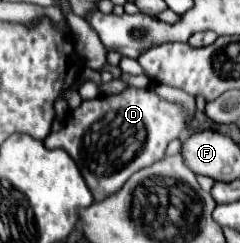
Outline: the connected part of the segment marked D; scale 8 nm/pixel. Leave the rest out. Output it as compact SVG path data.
M148 87L146 89L124 89L118 95L100 95L92 101L82 101L82 105L70 113L66 127L50 133L44 139L44 145L48 149L64 149L76 161L88 189L92 191L92 197L96 201L102 201L108 195L116 193L118 187L122 187L132 173L160 161L164 157L166 145L170 141L178 139L182 135L182 131L186 131L186 123L188 123L188 113L182 105L170 103L170 101L158 97Z

